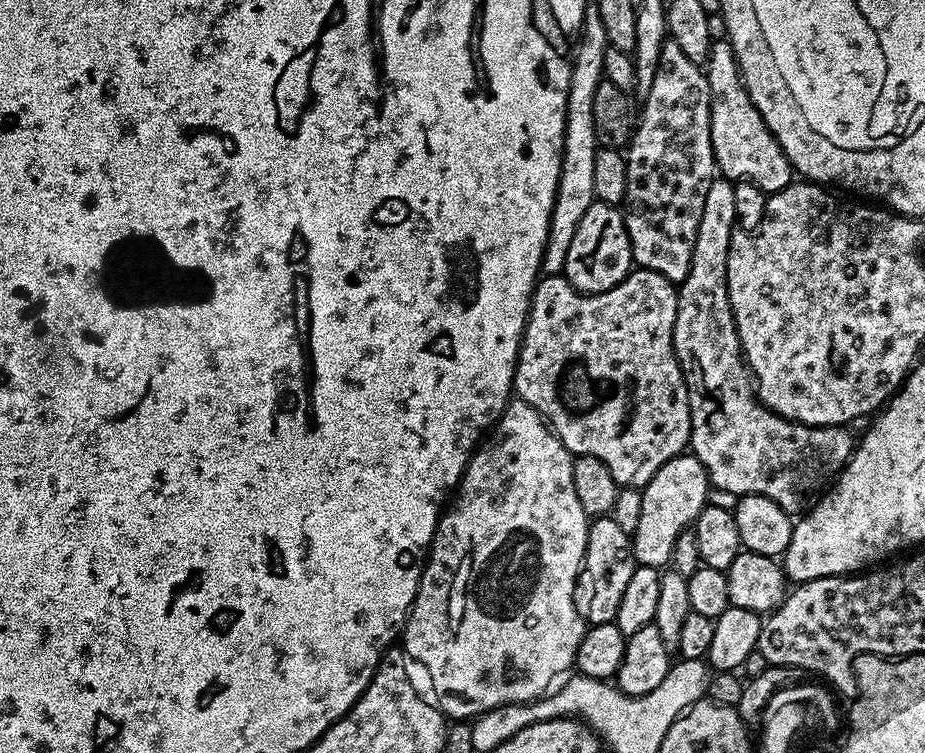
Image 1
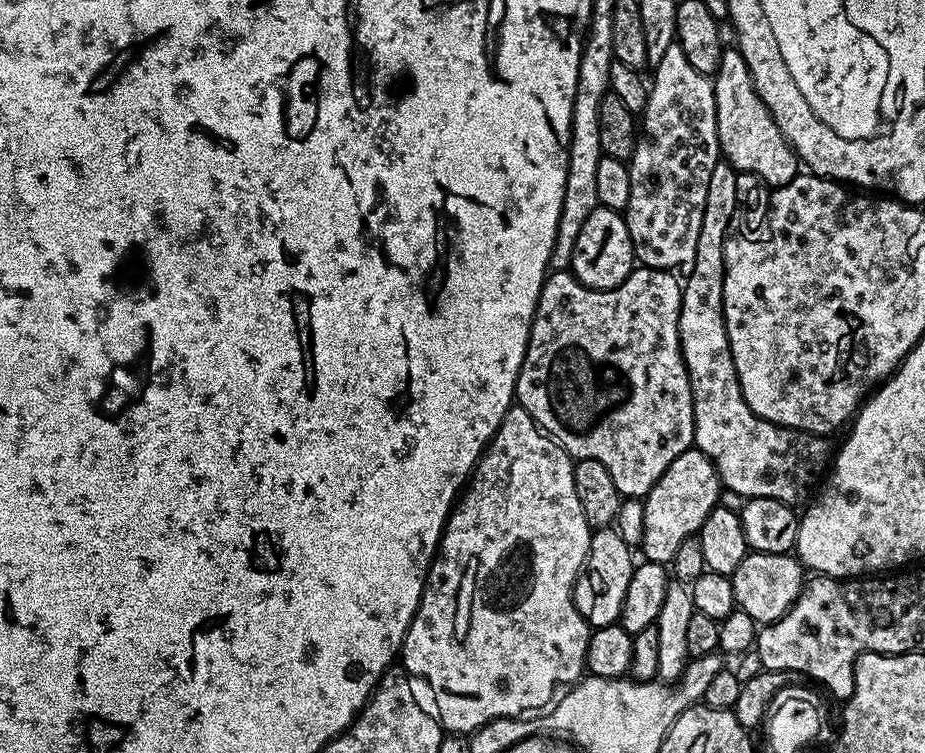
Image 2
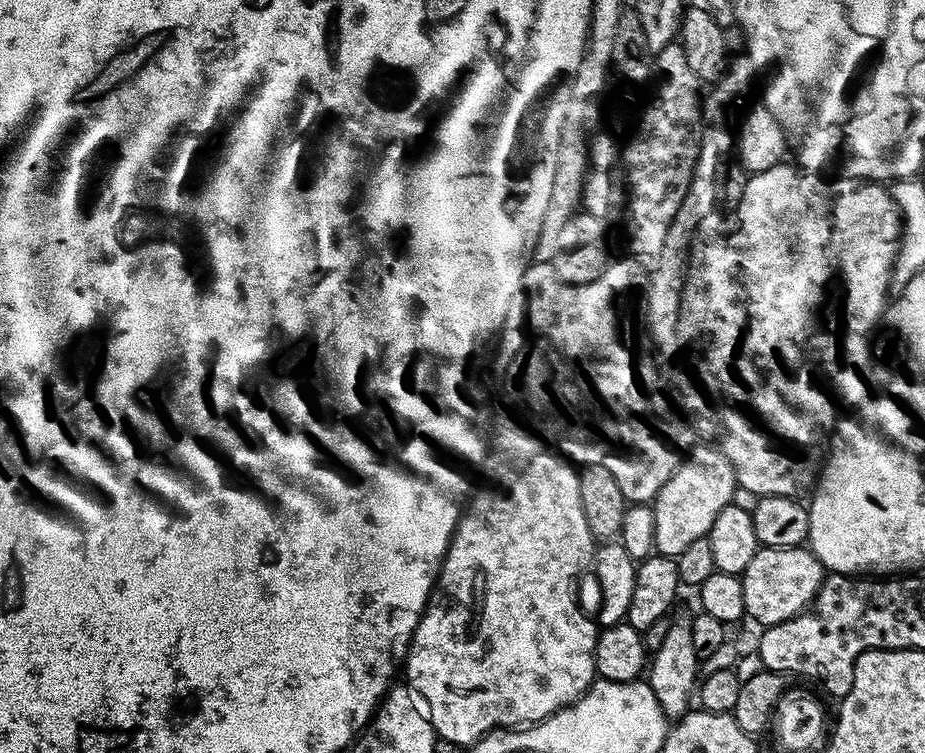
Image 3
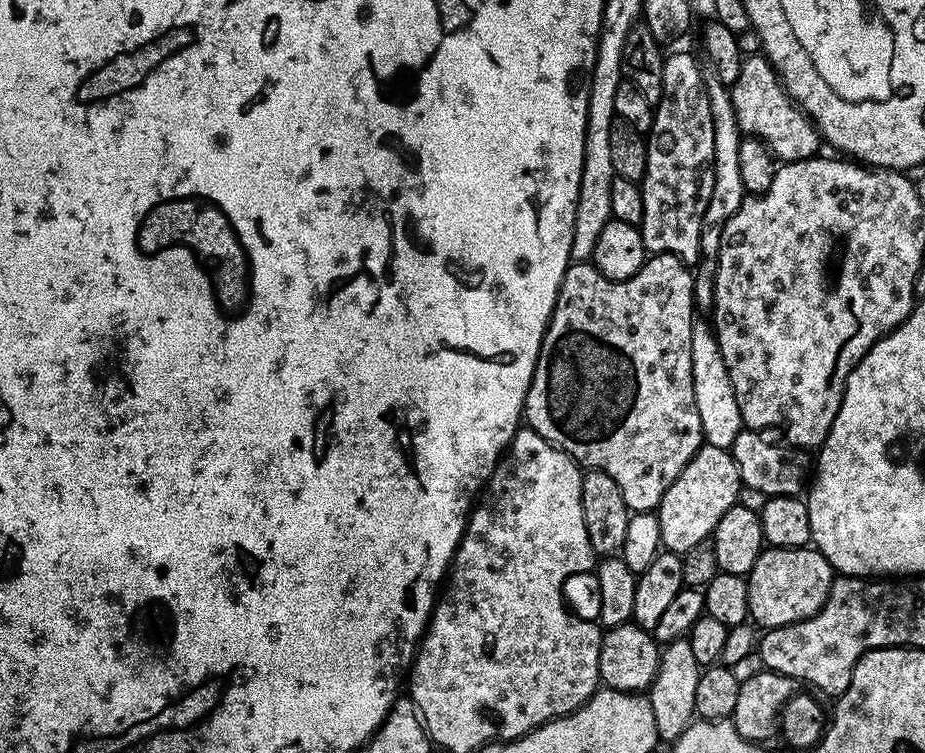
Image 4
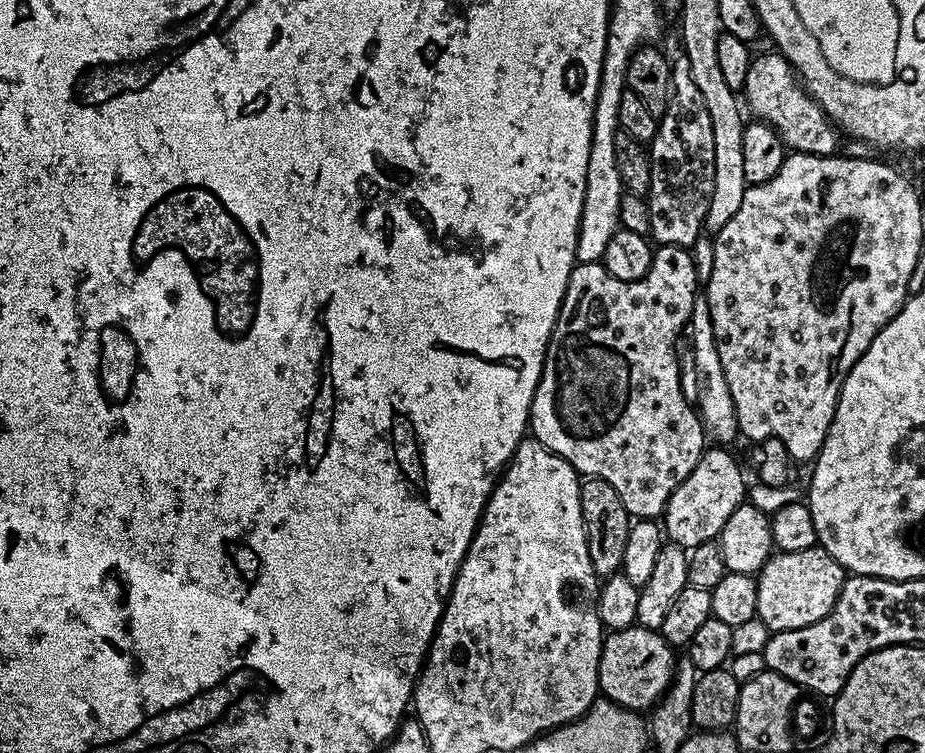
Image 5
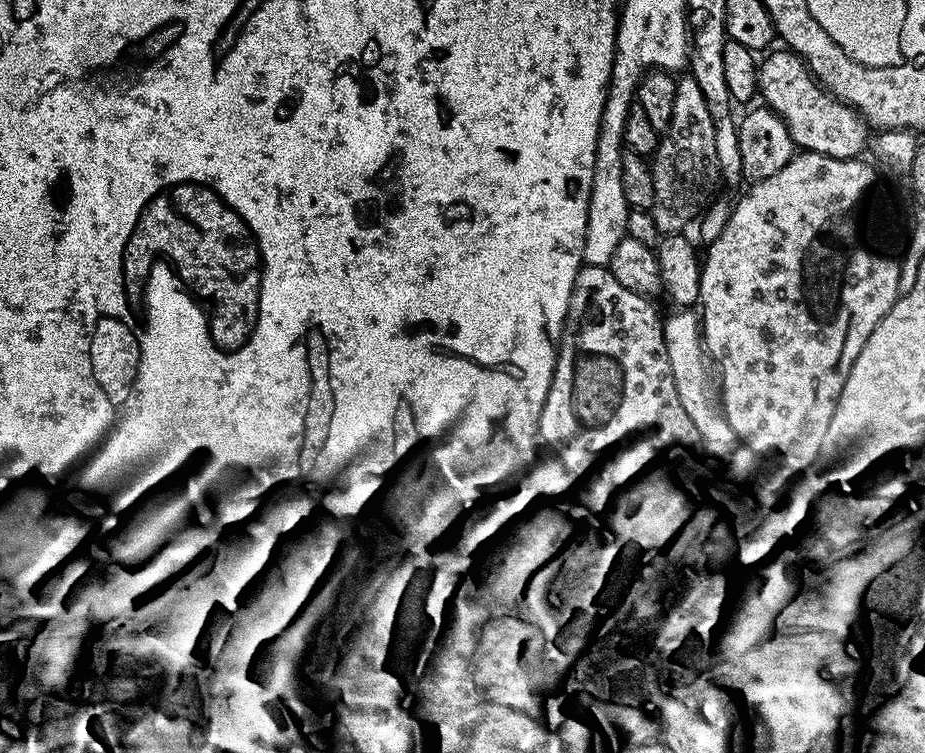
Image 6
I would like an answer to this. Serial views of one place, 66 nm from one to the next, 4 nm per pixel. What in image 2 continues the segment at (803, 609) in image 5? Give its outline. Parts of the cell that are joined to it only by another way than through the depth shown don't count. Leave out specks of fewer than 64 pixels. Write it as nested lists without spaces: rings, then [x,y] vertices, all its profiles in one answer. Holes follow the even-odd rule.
[[[749,551],[747,556],[738,562],[738,570],[734,570],[732,585],[737,609],[745,612],[757,625],[772,624],[782,614],[790,610],[790,606],[799,598],[806,583],[806,569],[795,555],[766,554],[765,552]]]

